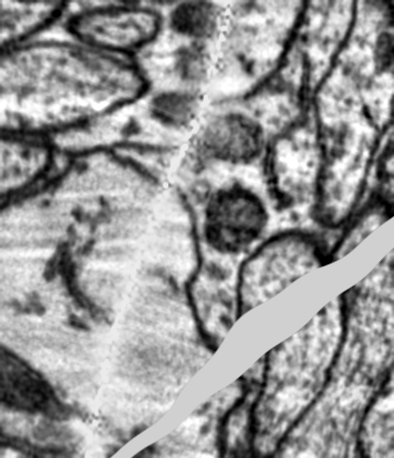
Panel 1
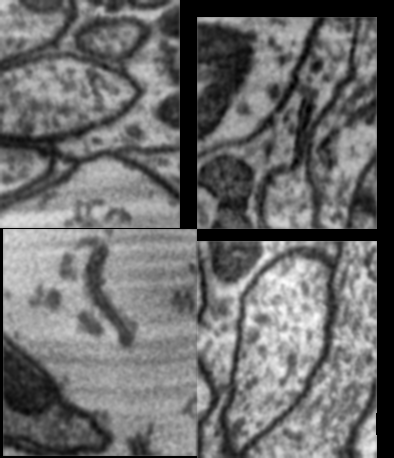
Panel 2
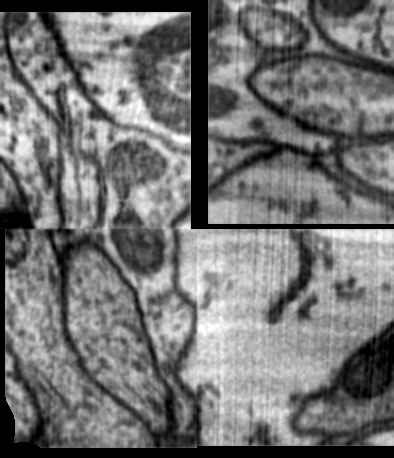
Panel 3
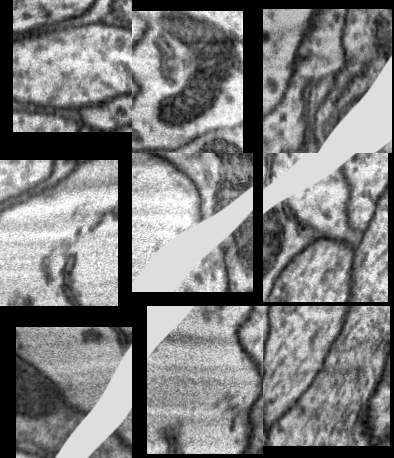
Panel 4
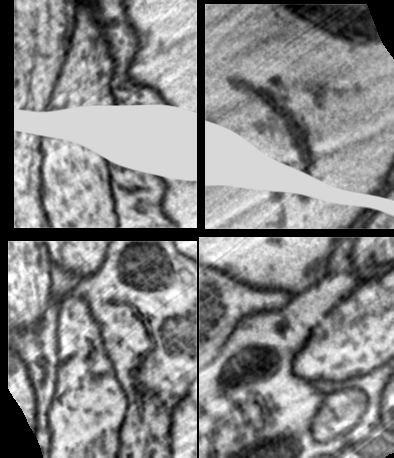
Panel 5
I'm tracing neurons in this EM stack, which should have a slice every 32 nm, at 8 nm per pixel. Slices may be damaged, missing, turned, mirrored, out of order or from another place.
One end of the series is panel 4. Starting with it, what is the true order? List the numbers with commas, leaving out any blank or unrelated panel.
4, 2, 3, 1, 5

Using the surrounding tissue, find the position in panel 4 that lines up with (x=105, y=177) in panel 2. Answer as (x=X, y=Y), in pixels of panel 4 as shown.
(x=102, y=177)

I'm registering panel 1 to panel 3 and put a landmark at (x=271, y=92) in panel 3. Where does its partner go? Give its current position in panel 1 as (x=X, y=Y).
(x=124, y=93)

